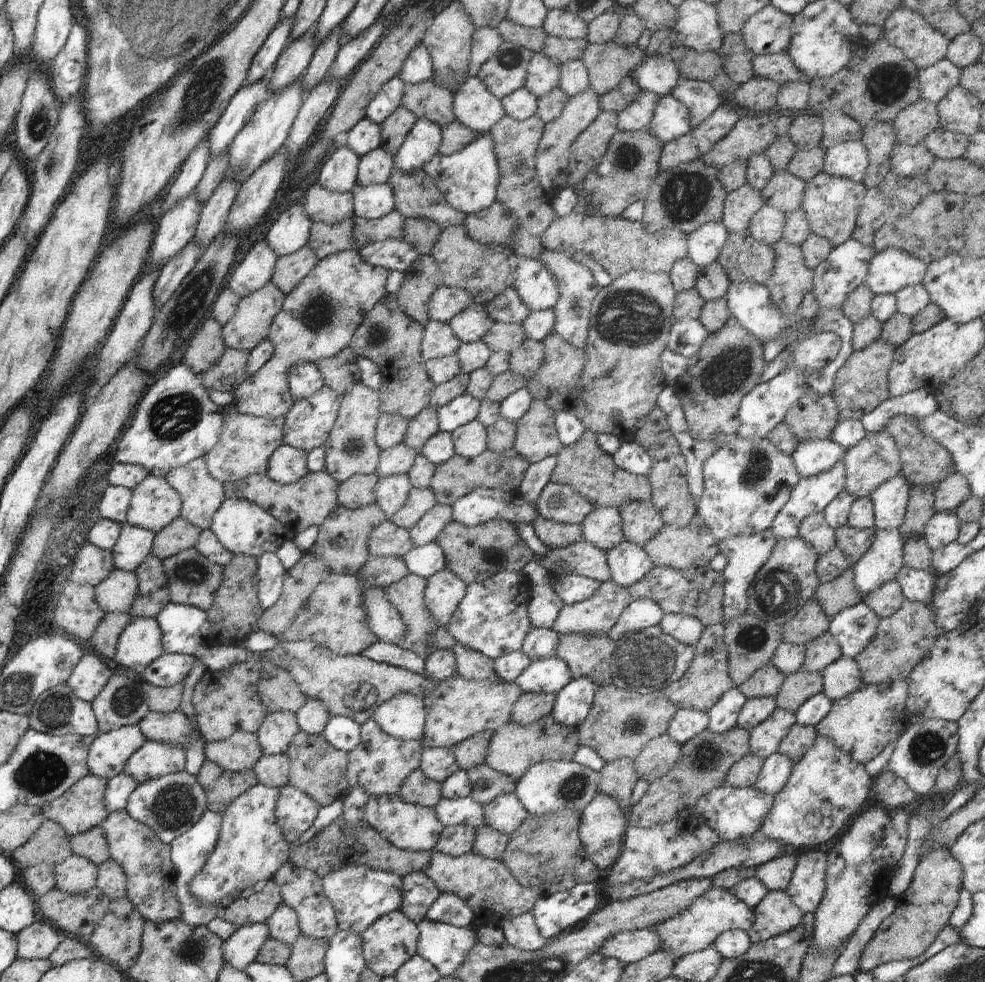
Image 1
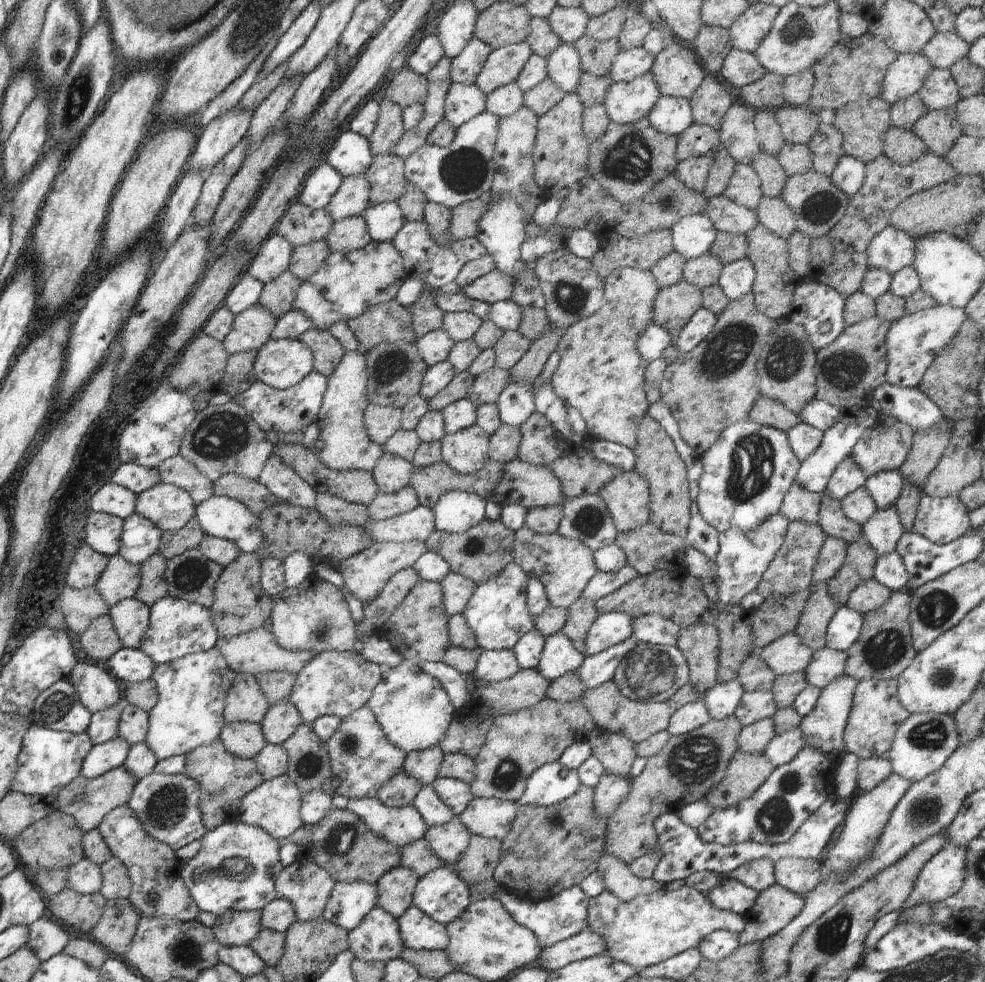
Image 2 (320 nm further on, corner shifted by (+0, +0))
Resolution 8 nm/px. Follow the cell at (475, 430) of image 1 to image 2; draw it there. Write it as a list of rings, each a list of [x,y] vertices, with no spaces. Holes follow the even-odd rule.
[[[478,425],[446,433],[440,441],[441,460],[460,474],[478,472],[489,459],[489,436]]]

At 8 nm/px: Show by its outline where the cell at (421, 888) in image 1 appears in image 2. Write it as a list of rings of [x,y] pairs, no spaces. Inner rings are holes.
[[[402,866],[385,872],[376,882],[377,905],[398,918],[413,904],[413,894],[419,876]]]

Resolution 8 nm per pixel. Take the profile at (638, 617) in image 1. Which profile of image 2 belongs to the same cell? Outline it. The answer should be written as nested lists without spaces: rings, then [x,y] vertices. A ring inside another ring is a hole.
[[[618,611],[598,615],[585,638],[586,656],[598,654],[630,638],[633,619],[629,614]]]

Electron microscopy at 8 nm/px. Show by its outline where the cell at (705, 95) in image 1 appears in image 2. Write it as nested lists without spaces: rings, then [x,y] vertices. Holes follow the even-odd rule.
[[[678,40],[655,56],[651,73],[662,95],[688,100],[705,77],[693,49]]]

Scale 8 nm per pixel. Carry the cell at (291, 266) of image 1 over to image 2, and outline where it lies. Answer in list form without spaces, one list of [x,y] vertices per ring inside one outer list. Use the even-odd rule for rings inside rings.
[[[287,270],[272,282],[263,286],[256,304],[272,313],[272,316],[275,316],[278,320],[281,316],[284,316],[284,313],[293,308],[296,291],[301,284],[302,281],[294,276],[293,272]]]

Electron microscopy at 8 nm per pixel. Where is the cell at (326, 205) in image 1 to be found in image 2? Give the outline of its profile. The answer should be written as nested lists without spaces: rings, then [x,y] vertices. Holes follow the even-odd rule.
[[[292,202],[278,224],[278,234],[293,247],[312,241],[324,241],[330,234],[334,219],[324,210],[312,210],[300,202]]]

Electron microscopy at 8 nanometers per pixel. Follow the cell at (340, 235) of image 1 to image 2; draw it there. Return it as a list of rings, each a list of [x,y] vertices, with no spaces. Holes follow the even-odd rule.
[[[325,240],[312,241],[307,245],[294,247],[288,270],[304,282],[320,268],[331,253]]]

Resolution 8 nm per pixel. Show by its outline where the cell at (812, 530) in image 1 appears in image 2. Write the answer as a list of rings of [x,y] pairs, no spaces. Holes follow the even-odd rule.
[[[794,481],[784,495],[779,512],[791,521],[806,521],[814,524],[819,522],[819,510],[822,494],[813,493]]]

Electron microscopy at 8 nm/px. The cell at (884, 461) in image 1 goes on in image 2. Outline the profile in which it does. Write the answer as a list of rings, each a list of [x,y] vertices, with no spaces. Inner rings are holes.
[[[896,418],[888,422],[878,420],[864,431],[853,446],[850,456],[858,463],[867,478],[880,471],[899,469],[912,448],[914,433],[912,427]]]

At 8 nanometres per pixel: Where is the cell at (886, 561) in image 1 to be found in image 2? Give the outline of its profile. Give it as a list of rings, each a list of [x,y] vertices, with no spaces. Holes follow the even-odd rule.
[[[894,506],[877,508],[876,512],[861,525],[862,537],[875,550],[877,556],[886,555],[896,548],[905,531]]]

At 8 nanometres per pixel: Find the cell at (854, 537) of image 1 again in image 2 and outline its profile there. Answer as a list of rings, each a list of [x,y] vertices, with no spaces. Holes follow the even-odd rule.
[[[825,490],[822,492],[818,523],[827,537],[842,539],[846,544],[862,537],[861,525],[850,520],[844,514],[841,502]]]

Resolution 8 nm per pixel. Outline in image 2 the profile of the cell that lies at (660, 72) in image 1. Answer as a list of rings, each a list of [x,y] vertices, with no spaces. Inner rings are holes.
[[[644,47],[621,49],[612,61],[608,76],[612,82],[628,82],[650,71],[656,55],[650,54]]]

